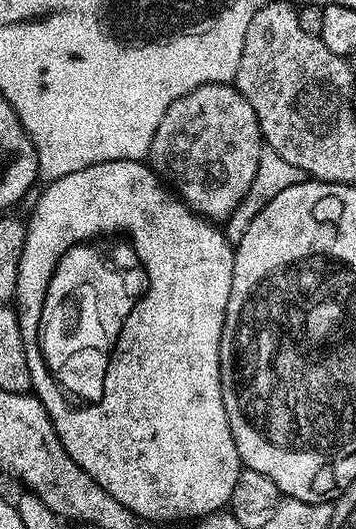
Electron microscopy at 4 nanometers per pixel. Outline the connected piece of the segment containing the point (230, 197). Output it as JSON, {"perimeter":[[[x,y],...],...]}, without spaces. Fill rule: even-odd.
{"perimeter":[[[212,83],[196,87],[164,111],[150,144],[148,164],[195,213],[225,223],[248,195],[263,148],[252,103],[233,84]]]}

